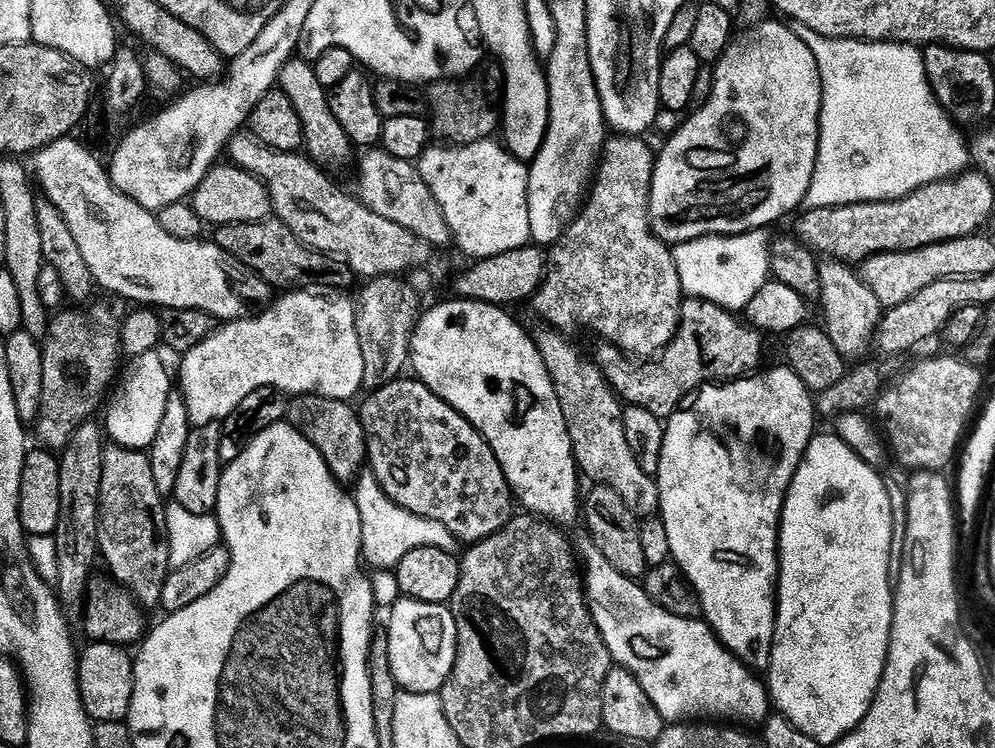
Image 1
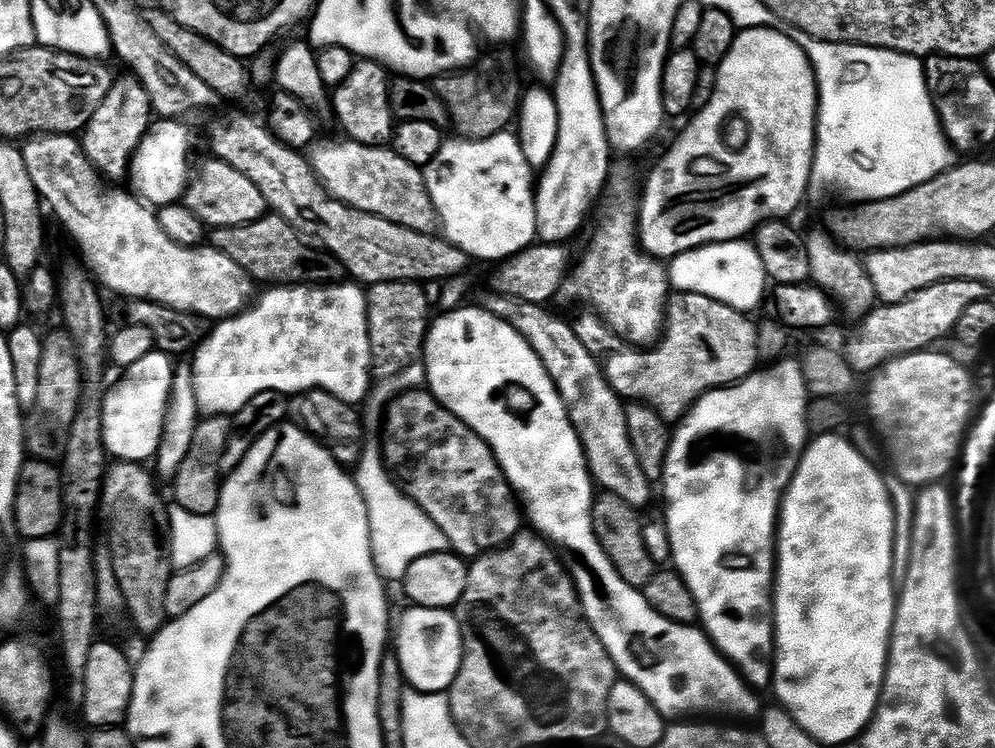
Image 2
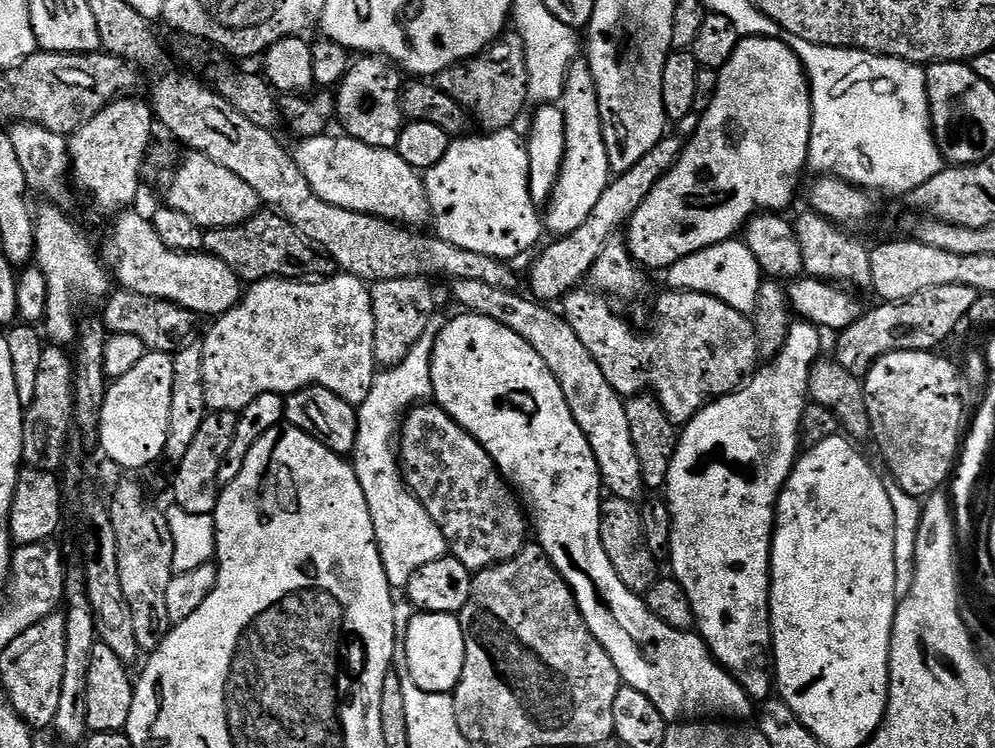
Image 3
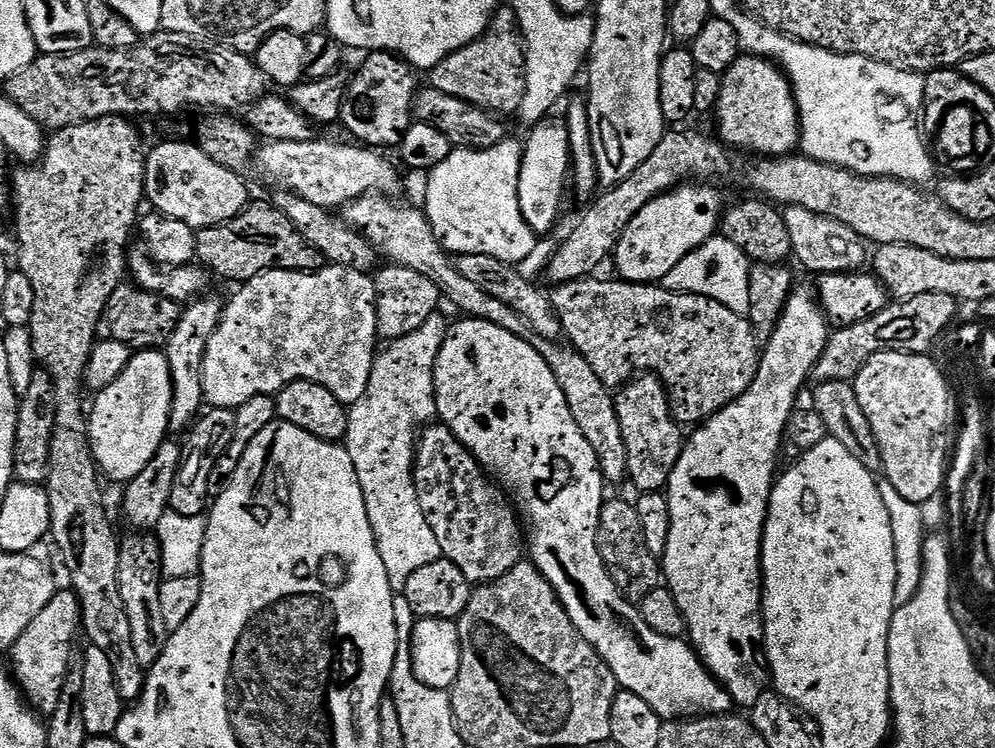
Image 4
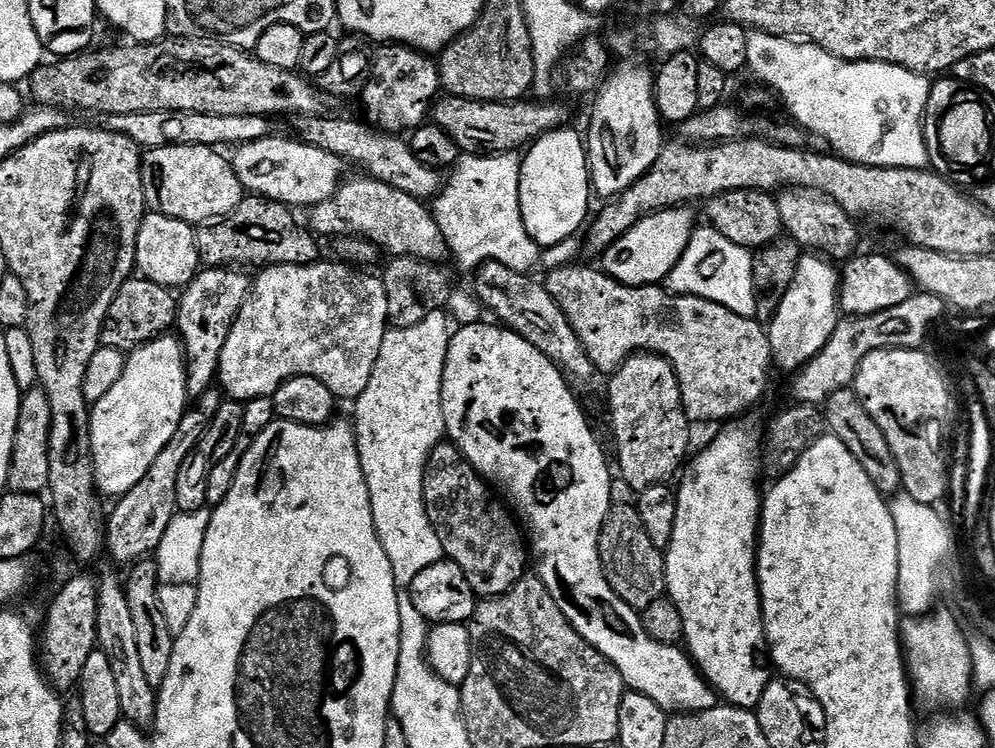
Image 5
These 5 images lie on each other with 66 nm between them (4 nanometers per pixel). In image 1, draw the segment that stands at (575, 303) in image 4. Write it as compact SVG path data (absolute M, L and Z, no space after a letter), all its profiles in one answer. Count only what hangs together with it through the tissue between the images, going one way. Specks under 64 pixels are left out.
M688 298L683 301L680 305L680 327L676 330L676 337L668 343L668 347L663 349L662 357L664 356L664 361L661 362L657 368L631 368L628 365L629 357L625 355L625 353L621 352L619 348L614 348L611 346L600 346L604 348L600 348L596 352L596 356L594 355L595 363L598 365L601 372L604 374L604 379L608 381L608 384L612 388L612 391L616 393L617 397L625 405L631 406L633 408L641 408L642 410L650 410L650 414L654 414L655 416L659 416L661 418L667 418L672 415L673 412L677 411L681 407L682 401L680 399L683 398L684 392L689 392L689 394L695 393L697 390L711 385L713 382L731 382L741 374L752 374L757 371L761 367L760 364L760 338L762 338L761 333L757 331L755 328L751 326L747 326L745 323L742 323L733 313L729 312L726 308L720 308L717 304L710 303L709 300L698 300L695 298Z

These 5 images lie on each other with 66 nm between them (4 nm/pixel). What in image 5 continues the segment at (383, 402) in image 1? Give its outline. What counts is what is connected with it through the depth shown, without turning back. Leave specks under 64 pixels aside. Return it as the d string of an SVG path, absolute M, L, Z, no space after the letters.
M442 442L430 454L424 471L428 517L442 542L445 557L464 571L466 582L470 582L480 598L506 594L530 568L526 536L517 517L503 503L500 505L491 491L488 481L476 473L455 444Z

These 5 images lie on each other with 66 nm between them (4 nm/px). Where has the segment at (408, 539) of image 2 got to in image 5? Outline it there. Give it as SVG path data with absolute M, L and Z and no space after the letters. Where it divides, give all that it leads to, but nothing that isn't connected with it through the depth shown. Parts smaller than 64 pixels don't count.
M444 310L431 312L426 314L426 318L422 318L422 322L418 322L414 326L406 326L405 328L389 327L382 338L382 350L378 350L378 362L374 362L374 374L370 374L370 382L366 382L366 390L362 390L362 394L356 397L354 401L354 407L356 407L356 420L354 419L356 449L358 450L358 458L362 462L362 474L366 478L366 490L370 494L374 526L378 538L382 542L382 550L386 550L386 558L390 558L390 570L394 570L394 582L397 589L400 590L409 588L414 582L414 578L418 578L418 574L422 574L422 570L426 570L426 566L434 566L440 560L445 559L444 547L438 538L436 528L430 522L428 511L424 505L424 471L428 465L430 454L442 443L446 436L444 415L442 414L442 374L446 366L448 344L452 341L454 331L453 321L450 316L447 316L448 314Z

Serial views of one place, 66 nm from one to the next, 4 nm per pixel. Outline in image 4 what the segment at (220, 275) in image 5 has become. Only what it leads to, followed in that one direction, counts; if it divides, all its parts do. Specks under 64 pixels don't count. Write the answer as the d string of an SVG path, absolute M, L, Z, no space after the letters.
M197 298L180 313L180 322L166 345L168 365L172 368L172 414L171 431L180 432L189 427L201 415L205 407L204 359L208 343L220 326L224 317L225 301Z

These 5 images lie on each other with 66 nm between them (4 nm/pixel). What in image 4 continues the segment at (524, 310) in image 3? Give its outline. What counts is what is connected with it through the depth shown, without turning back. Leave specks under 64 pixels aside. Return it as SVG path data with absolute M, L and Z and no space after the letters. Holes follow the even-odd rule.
M373 194L360 196L343 205L342 219L357 232L361 232L379 253L389 256L392 264L400 264L410 270L418 270L418 274L426 274L430 282L440 287L443 299L448 300L465 317L474 320L485 320L491 324L510 330L515 336L527 337L530 329L528 323L506 302L494 298L494 294L486 294L475 282L469 282L463 274L458 274L453 257L445 250L436 237L432 223L428 220L423 207L412 204L399 204L399 199L391 196ZM543 338L535 341L536 349L542 354L542 358L550 366L554 378L562 386L566 394L566 402L570 406L570 412L574 414L574 420L582 430L586 442L592 444L596 451L596 457L600 463L600 472L603 473L605 481L609 485L620 484L629 479L630 469L628 467L628 447L624 441L624 428L620 424L620 415L616 409L616 401L613 393L598 378L590 366L590 362L583 354L567 343L560 344L556 340L545 340Z

